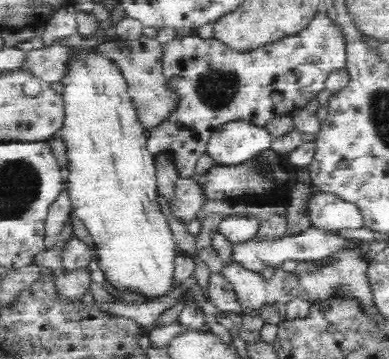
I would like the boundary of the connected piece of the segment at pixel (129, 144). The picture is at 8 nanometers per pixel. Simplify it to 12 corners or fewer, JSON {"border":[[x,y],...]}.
{"border":[[67,46],[66,193],[117,290],[165,295],[174,242],[125,76]]}

